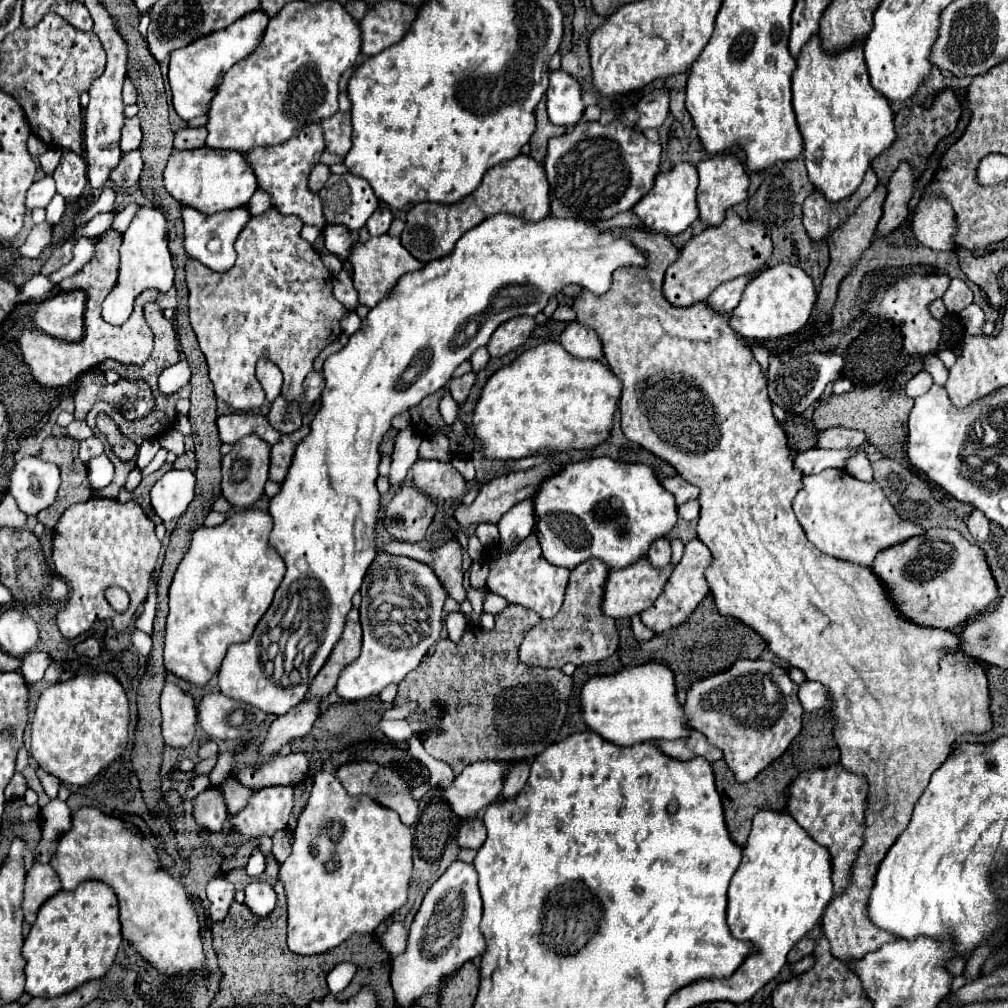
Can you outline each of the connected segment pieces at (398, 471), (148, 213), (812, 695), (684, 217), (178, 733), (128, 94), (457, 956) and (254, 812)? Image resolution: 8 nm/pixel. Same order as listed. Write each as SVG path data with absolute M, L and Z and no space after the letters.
M410 427L398 433L396 447L394 447L394 453L392 453L392 467L390 467L390 475L388 475L394 489L398 489L402 485L408 469L416 463L420 441L422 439Z
M142 207L130 227L124 231L124 243L120 247L120 277L116 287L104 301L102 317L110 325L122 325L132 313L132 299L144 289L170 291L174 285L174 267L172 255L168 251L168 231L162 211Z
M808 681L808 683L802 683L798 687L798 699L804 707L804 711L816 711L816 709L824 709L828 705L826 701L826 691L822 685L814 683L814 681Z
M678 163L670 173L658 173L656 185L648 191L636 205L634 215L644 223L646 229L654 229L662 235L678 235L698 219L696 209L696 187L698 187L698 173L696 167L690 163Z
M166 683L160 709L162 709L162 737L170 747L186 747L196 733L196 707L194 697L174 683Z
M129 77L124 81L122 97L124 105L132 105L132 103L136 103L136 87L134 87L134 84L130 81Z
M454 861L444 875L428 889L410 927L406 951L392 961L392 987L396 1005L408 1007L424 993L438 993L442 981L462 963L482 955L486 945L478 929L482 917L482 899L478 891L476 869L464 861Z
M266 787L252 795L248 805L232 817L232 829L240 831L246 837L258 837L258 835L274 835L278 829L284 829L290 817L290 811L294 807L294 791L292 787Z

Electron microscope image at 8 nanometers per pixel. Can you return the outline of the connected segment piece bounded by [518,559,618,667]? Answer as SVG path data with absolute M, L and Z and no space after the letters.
M590 559L572 569L562 609L558 611L558 615L540 621L534 629L526 633L518 651L520 661L540 667L562 667L564 663L584 665L610 657L618 649L618 631L614 619L600 613L600 597L606 577L608 567L602 565L598 559Z

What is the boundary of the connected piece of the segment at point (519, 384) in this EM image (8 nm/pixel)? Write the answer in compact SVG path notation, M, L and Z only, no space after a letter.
M548 341L524 351L516 361L498 369L484 385L474 407L472 435L486 459L520 459L554 451L590 449L610 437L614 407L620 399L622 383L602 361L582 361L572 357L560 343Z

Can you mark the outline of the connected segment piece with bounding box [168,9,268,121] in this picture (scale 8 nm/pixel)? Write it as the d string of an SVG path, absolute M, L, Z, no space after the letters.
M264 9L252 11L250 15L244 15L242 19L238 19L238 23L222 29L222 31L214 31L214 35L204 35L202 39L196 39L194 43L190 43L190 47L182 47L178 51L170 53L170 73L168 73L168 81L172 87L172 103L176 113L184 119L190 121L198 115L206 115L210 101L216 93L218 87L218 79L240 59L244 59L246 55L250 55L254 51L254 47L260 43L264 29L268 23L268 15Z

